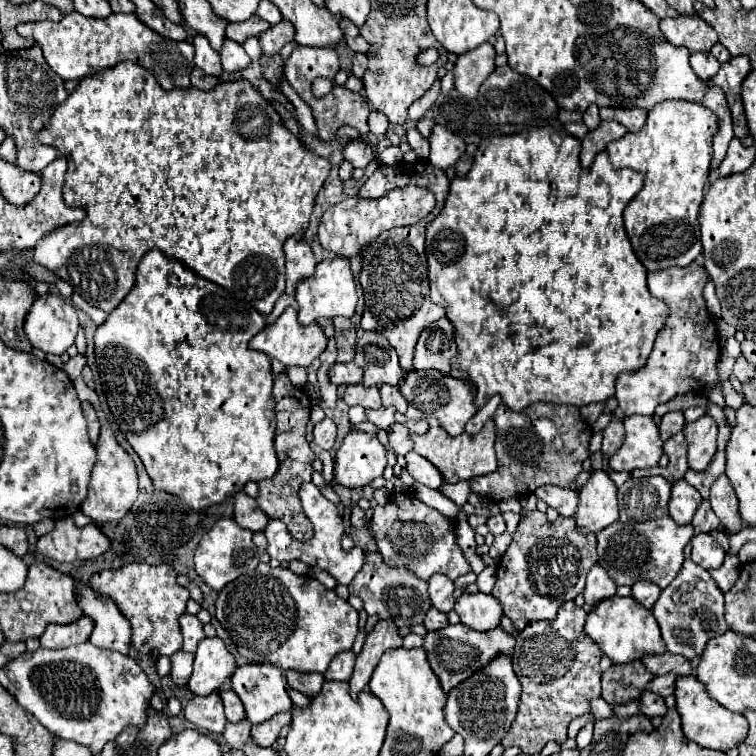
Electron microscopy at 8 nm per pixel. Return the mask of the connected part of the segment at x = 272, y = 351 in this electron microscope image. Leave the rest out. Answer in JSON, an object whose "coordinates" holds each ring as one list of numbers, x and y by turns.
{"coordinates":[[287,307,281,317,267,325,267,329,263,327,251,341,249,341,249,347,255,349,255,351,261,351,265,355,269,355,271,359,277,359,281,361,283,365,295,365,295,367,309,367,327,347,327,337,323,333,323,329,313,323,313,325,307,325,303,327,299,321,297,321,297,311,293,307]]}

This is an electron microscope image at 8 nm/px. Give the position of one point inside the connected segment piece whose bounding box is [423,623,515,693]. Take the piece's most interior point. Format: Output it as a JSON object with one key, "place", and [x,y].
{"place":[456,652]}

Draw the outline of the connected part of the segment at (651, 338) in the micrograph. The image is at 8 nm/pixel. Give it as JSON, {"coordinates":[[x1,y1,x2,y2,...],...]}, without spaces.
{"coordinates":[[537,127,537,129,529,129,529,131,523,131,523,133,515,133,515,135,501,135,501,137,491,137,487,141,483,141,475,153,475,161,473,161,473,167,471,171,467,173,467,177,455,177,451,181,451,191,449,191,449,201,445,201,445,209,427,225,427,259,429,259,429,287,431,287,431,301,441,305,447,313,447,319,453,323,455,327,455,343,457,343,457,355,451,359,451,367,455,369,463,369,469,379,473,381,477,393,475,393,475,407,483,407,493,395,501,395,503,403,507,407,511,407,513,411,523,411,525,407,533,405,533,403,555,403,555,405,573,405,573,407,585,407,589,403,605,403,609,397,615,395,615,379,619,373,623,371,637,371,641,367,645,367,647,359,649,359,649,353,653,349,653,343,655,343,655,337,657,333,665,327,665,321,669,317,669,307,661,301,661,299,655,299,651,293,649,293,649,287,647,287,647,269,641,265,641,261,637,259,637,255,633,253,633,247,629,243,629,237,625,233,625,227,623,227,623,209,627,207,627,203,641,191,641,185,643,185,643,177,639,171,633,171,633,169,613,169,611,163,609,163,609,157,607,153,599,153,593,161,593,165,589,169,581,167,579,165,579,147,581,147,581,141,575,139,575,137,569,137,565,132,553,132,551,127]]}

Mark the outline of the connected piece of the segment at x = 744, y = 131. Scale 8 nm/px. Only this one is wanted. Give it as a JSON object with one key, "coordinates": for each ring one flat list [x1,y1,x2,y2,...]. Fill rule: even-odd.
{"coordinates":[[741,55,741,57,733,57,725,65,721,65,719,73,709,81,709,85,717,85,725,91,727,103,729,103,729,109,731,109,731,115,733,115,735,137,739,141,745,141,749,137,747,121,745,121,745,115,743,115,743,103,741,103,741,83,745,81,745,77,749,73,751,73,749,57]]}

